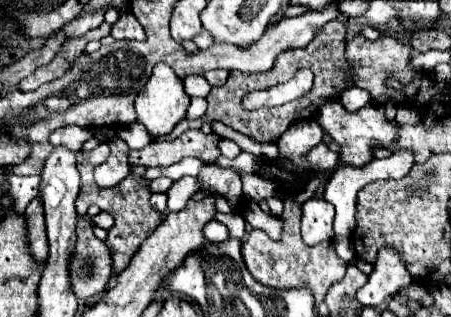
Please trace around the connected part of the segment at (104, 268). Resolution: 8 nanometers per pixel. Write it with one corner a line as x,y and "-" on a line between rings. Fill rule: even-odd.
83,216
77,218
75,254
69,260
69,278
73,294
79,300
95,298
105,292
113,274
113,258
105,242
93,234
93,226

